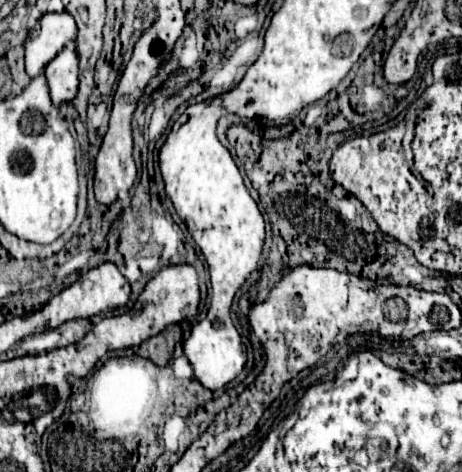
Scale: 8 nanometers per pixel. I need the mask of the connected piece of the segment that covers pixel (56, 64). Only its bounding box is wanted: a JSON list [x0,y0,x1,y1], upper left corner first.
[44,48,78,106]

